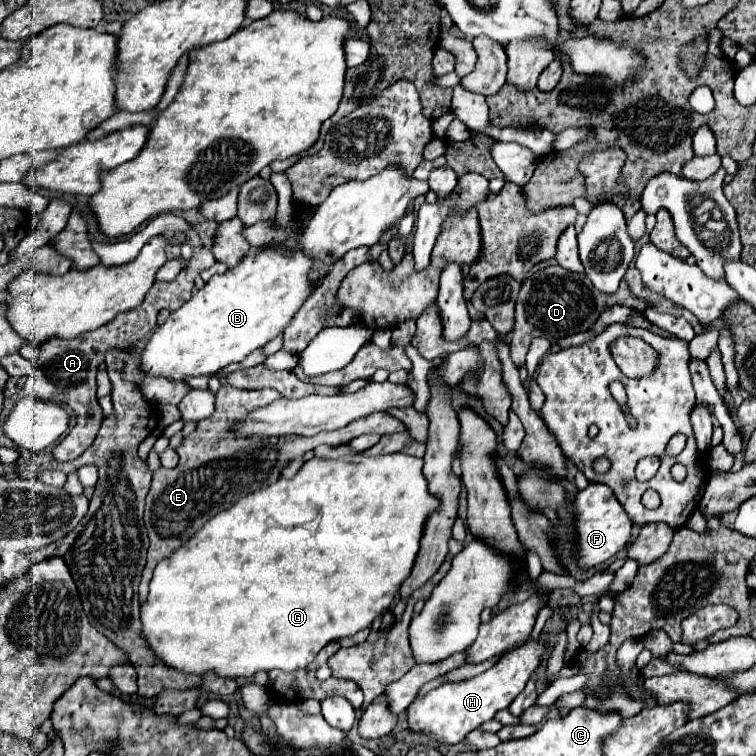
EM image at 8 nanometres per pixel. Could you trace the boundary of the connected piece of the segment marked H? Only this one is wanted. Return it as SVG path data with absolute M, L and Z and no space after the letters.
M527 640L521 648L515 648L507 652L493 668L487 672L453 684L443 684L425 696L417 698L407 708L407 728L411 732L419 732L429 736L431 740L437 740L441 744L453 746L465 740L465 736L479 728L483 722L491 720L499 710L507 708L515 696L525 688L531 672L539 666L541 654L545 652L545 646L541 640Z

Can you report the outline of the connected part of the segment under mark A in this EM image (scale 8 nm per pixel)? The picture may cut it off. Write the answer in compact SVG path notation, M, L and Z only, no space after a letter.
M201 246L199 248L199 256L193 256L189 262L187 270L181 270L181 274L173 280L173 282L155 282L151 286L151 292L147 292L143 304L139 304L139 308L133 308L131 312L123 312L119 316L115 316L115 320L111 320L111 324L103 324L103 328L85 332L83 336L75 338L75 340L49 340L41 346L39 352L39 360L35 364L35 368L55 386L51 390L41 388L39 392L35 392L37 398L49 400L49 402L57 402L57 404L65 404L69 406L75 414L77 414L77 424L73 428L73 432L69 432L59 446L55 446L53 450L53 458L57 462L69 462L79 458L95 440L97 432L99 432L99 424L103 422L105 414L97 402L97 382L95 382L95 372L97 366L105 360L105 352L111 348L129 348L135 346L143 336L149 334L149 328L155 328L157 322L157 314L161 308L167 310L177 310L181 308L189 298L191 298L191 290L193 290L193 280L209 266L215 264L213 254L209 252L209 248Z

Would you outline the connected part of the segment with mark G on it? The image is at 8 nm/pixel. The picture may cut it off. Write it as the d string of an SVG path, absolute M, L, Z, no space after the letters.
M383 454L383 456L355 456L355 458L349 458L349 460L321 460L321 458L311 458L309 462L305 462L301 466L301 470L293 476L293 478L279 478L275 484L269 484L267 488L261 488L259 492L251 492L247 496L243 496L241 500L237 500L229 510L223 510L219 512L217 516L213 516L203 528L199 528L199 532L195 532L195 536L191 536L191 540L187 540L187 544L183 544L183 548L177 548L171 556L167 556L167 560L161 560L153 572L153 580L151 580L151 586L149 586L149 596L147 596L147 602L141 606L141 632L143 632L143 638L147 640L151 652L165 664L165 666L173 666L175 670L183 670L183 674L197 674L197 676L203 676L207 672L215 672L219 674L219 678L231 678L231 680L237 680L237 678L251 678L255 676L257 672L265 670L273 670L273 668L279 668L283 672L293 672L293 670L301 670L305 668L309 662L313 662L313 658L319 654L319 650L323 646L327 646L329 642L333 640L341 640L341 638L347 638L347 636L353 636L357 634L359 630L367 628L379 614L387 612L389 606L393 604L395 596L399 596L399 586L401 582L409 576L411 568L413 568L413 562L415 562L415 556L419 552L419 540L421 540L421 534L423 534L423 524L425 520L431 516L431 512L439 506L439 500L435 496L429 494L427 490L427 480L423 476L423 460L421 458L415 458L415 456L407 456L407 454Z

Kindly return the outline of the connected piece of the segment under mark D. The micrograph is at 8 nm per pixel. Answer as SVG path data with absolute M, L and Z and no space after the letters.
M547 266L545 270L535 272L531 278L527 278L523 282L523 288L519 292L519 298L517 298L515 330L511 332L511 344L509 344L511 360L515 362L517 368L523 368L525 366L525 354L527 354L533 338L537 338L537 336L563 338L569 334L585 332L595 324L599 314L613 304L629 306L629 308L639 310L639 312L643 312L647 306L637 296L633 296L633 300L631 300L631 290L629 290L625 280L621 282L621 286L615 294L605 294L605 292L599 292L591 284L591 280L587 280L585 274L577 274L577 272L565 270L561 266Z

